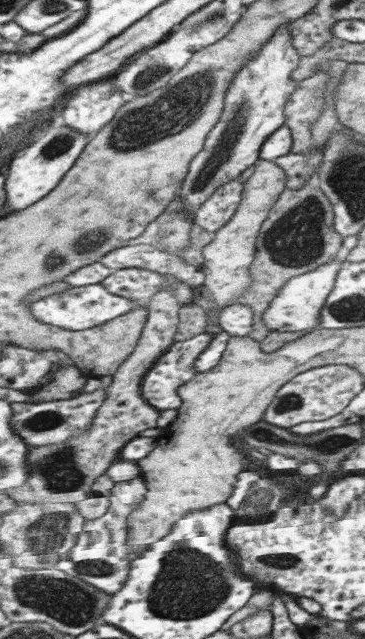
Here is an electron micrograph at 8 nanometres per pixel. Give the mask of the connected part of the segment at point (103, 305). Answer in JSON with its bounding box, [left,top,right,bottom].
[33,284,141,332]

